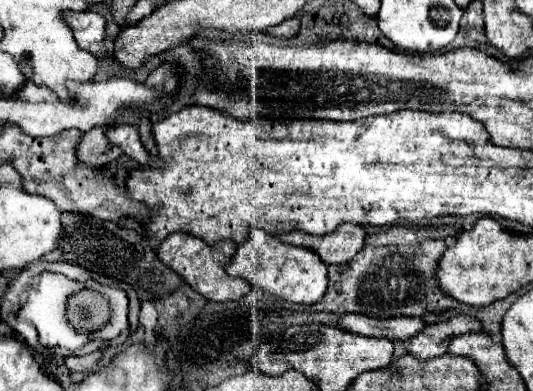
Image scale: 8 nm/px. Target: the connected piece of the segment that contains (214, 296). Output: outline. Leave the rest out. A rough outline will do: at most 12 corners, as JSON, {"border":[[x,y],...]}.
{"border":[[170,234],[156,250],[168,268],[212,302],[254,290],[224,270],[230,240],[208,246]]}

